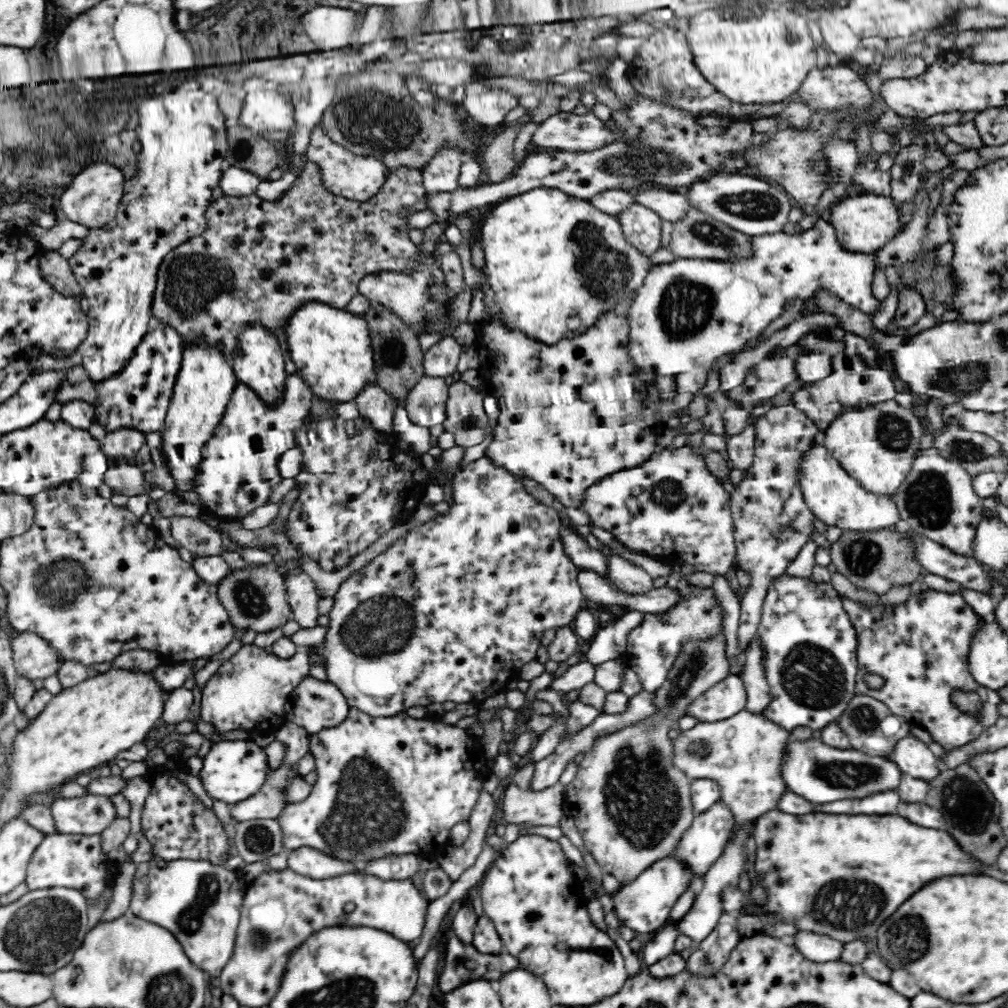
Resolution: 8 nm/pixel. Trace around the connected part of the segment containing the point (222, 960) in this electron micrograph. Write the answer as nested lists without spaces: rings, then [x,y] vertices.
[[[155,858],[136,867],[137,871],[133,878],[133,895],[128,913],[170,930],[178,942],[182,943],[184,952],[192,963],[203,971],[210,972],[211,976],[219,976],[234,950],[244,896],[240,872],[204,860],[166,861]]]

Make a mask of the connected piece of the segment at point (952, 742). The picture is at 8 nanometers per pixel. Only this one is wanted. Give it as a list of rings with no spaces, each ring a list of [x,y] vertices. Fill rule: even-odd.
[[[923,588],[920,592],[912,594],[905,602],[895,605],[883,603],[866,605],[844,595],[841,595],[841,601],[853,620],[854,628],[858,631],[856,695],[875,698],[888,706],[895,717],[902,717],[910,724],[923,727],[932,736],[932,741],[940,744],[946,753],[954,753],[974,743],[986,730],[996,724],[1001,717],[998,706],[1003,702],[1002,695],[978,684],[970,673],[968,664],[972,640],[978,634],[984,618],[972,609],[962,594]],[[867,672],[885,678],[880,690],[871,690],[864,684],[862,676]],[[954,692],[978,694],[982,711],[978,714],[959,711],[956,703],[952,701]]]

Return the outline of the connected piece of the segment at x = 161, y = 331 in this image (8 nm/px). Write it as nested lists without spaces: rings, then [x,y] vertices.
[[[152,322],[149,331],[134,348],[134,354],[120,372],[100,382],[92,381],[92,389],[96,393],[96,400],[93,402],[95,423],[100,424],[106,433],[120,428],[134,428],[145,434],[163,429],[181,367],[182,351],[182,336],[172,325]]]

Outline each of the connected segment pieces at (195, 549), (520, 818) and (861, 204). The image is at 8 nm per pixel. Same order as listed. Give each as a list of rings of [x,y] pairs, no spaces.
[[[190,516],[168,518],[171,536],[193,556],[219,555],[226,547],[220,539],[220,529],[210,521]]]
[[[508,780],[503,803],[505,819],[508,823],[516,824],[533,822],[538,826],[558,825],[563,814],[565,795],[566,787],[559,782],[538,792],[526,792]]]
[[[870,194],[845,196],[832,203],[825,219],[835,228],[837,240],[842,248],[868,254],[879,251],[884,244],[888,244],[898,235],[899,202]]]

